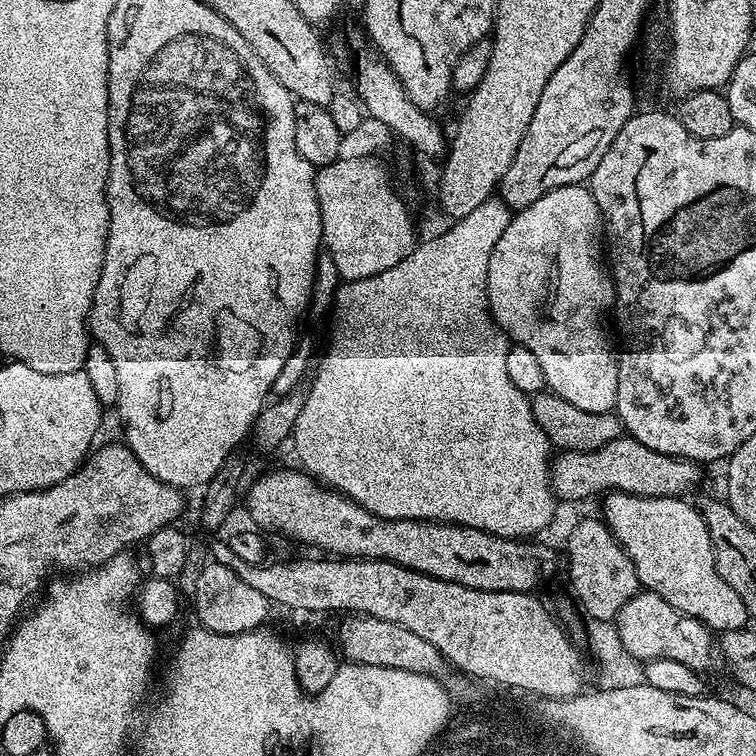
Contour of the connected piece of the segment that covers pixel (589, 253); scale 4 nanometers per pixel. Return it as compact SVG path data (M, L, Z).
M584 184L562 186L558 190L550 190L538 202L519 209L506 226L502 238L498 238L498 246L494 246L494 254L490 258L488 267L488 307L492 309L492 316L501 330L508 335L509 341L521 344L530 354L535 354L542 366L542 374L546 374L546 385L552 392L559 395L566 402L578 406L581 410L594 412L612 412L616 406L618 394L618 356L612 352L610 332L610 313L616 302L616 288L612 284L612 273L606 263L606 248L602 243L602 217L598 206L594 202L591 191Z

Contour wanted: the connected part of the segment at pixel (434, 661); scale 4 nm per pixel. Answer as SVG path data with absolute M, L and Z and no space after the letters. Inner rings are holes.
M348 614L343 617L340 629L336 632L335 643L338 652L345 661L366 666L382 666L394 670L410 670L423 676L436 676L440 667L445 667L446 661L430 642L418 638L411 630L406 630L398 622L386 622L382 618Z

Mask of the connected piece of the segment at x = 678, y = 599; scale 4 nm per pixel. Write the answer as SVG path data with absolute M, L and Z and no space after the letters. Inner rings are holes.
M618 491L608 492L602 501L602 519L622 546L622 550L626 550L630 562L634 562L634 570L647 591L658 594L663 600L670 602L670 606L674 606L674 610L678 610L683 616L700 620L707 628L712 629L713 633L749 627L750 619L742 599L738 598L737 591L718 574L714 546L711 545L710 534L707 532L699 507L692 505L691 508L687 504L689 501L679 496L642 497Z

